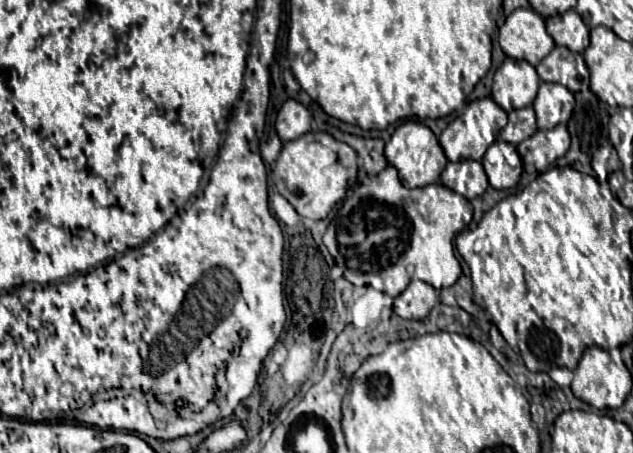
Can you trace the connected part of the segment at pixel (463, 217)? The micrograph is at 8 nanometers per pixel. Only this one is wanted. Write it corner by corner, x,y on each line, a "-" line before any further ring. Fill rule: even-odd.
386,167
370,185
358,185
348,193
324,235
324,245
344,271
344,277
354,285
372,285
390,297
398,297
400,289
410,281
406,265
414,265
416,279
434,289
444,289
454,285
462,273
454,257
454,237
472,218
470,202
462,195
438,183
406,189
396,169
-
376,229
388,231
388,239
384,239
382,247
370,247
370,231

